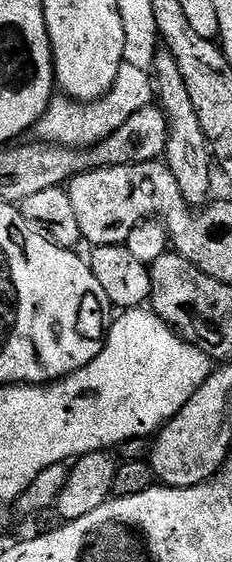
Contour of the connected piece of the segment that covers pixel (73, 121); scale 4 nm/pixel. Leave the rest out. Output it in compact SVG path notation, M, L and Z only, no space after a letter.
M123 62L120 73L116 73L116 81L112 81L112 87L104 97L94 100L92 103L79 103L77 101L51 102L38 122L34 124L32 131L43 143L56 143L59 147L72 147L85 149L94 146L95 143L104 141L132 113L140 113L140 109L151 106L156 95L156 87L151 76L144 69L136 69L136 65Z

